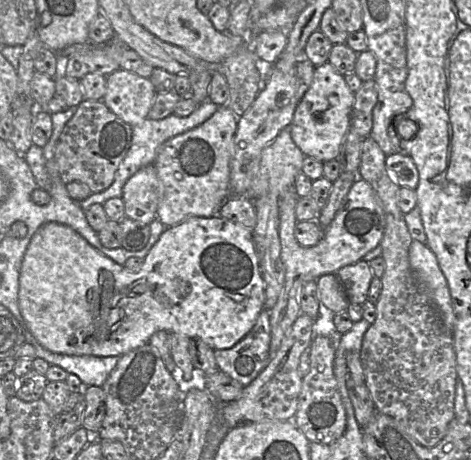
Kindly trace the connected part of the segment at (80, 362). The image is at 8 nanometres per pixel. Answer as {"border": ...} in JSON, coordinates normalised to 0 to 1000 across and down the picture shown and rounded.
{"border":[[[55,713],[53,735],[55,746],[74,757],[76,778],[91,778],[106,796],[125,796],[144,811],[161,815],[178,835],[178,843],[217,841],[253,783],[251,774],[149,774],[113,767],[85,750]]]}

